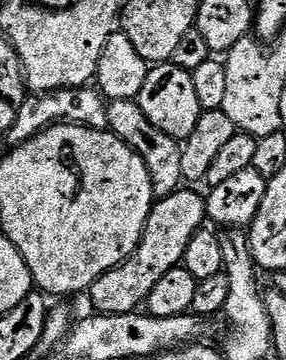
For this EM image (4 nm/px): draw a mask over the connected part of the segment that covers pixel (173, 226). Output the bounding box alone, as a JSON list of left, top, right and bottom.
[88,187,208,314]

